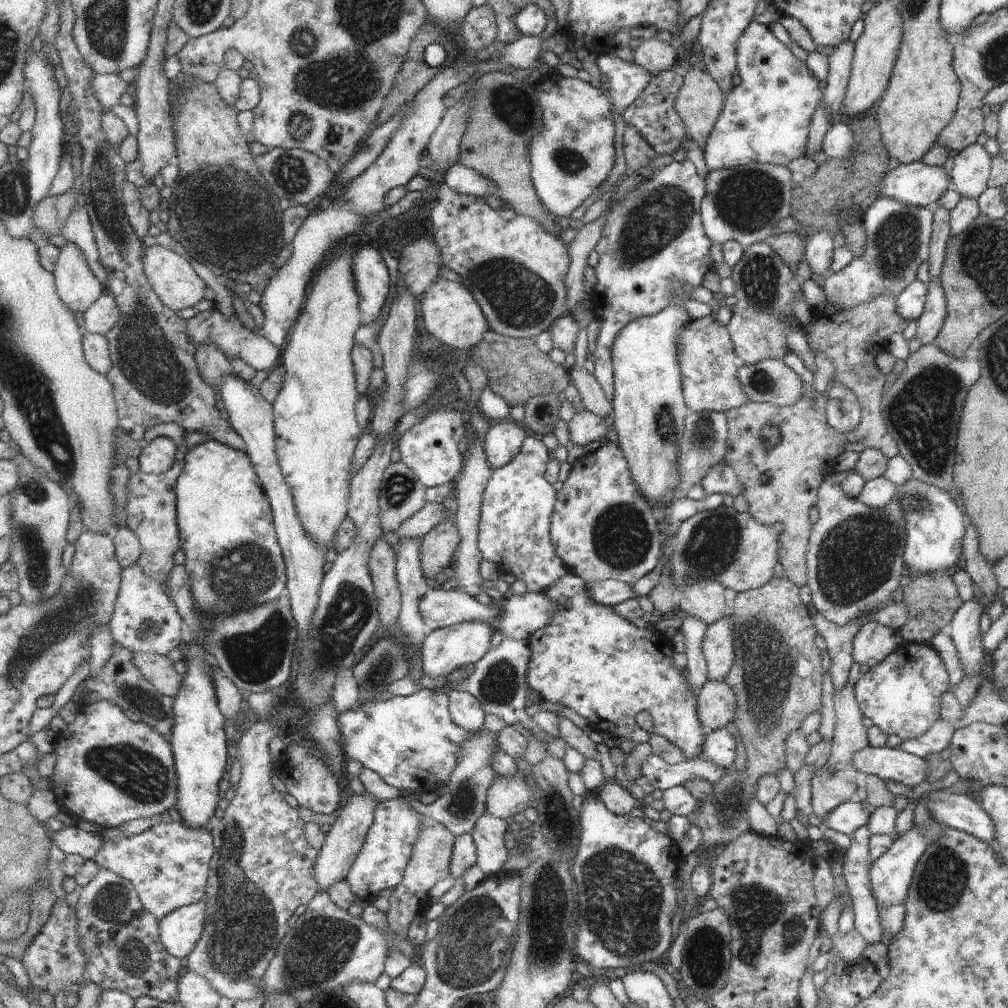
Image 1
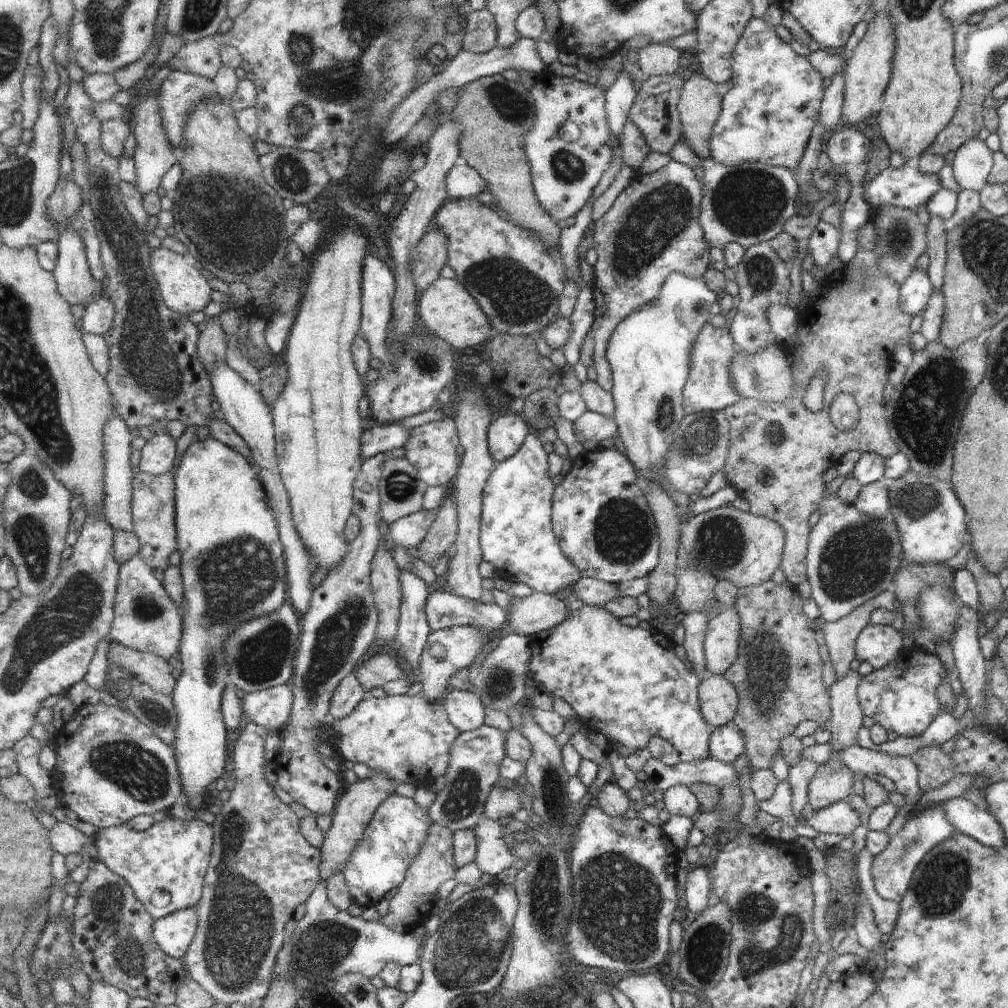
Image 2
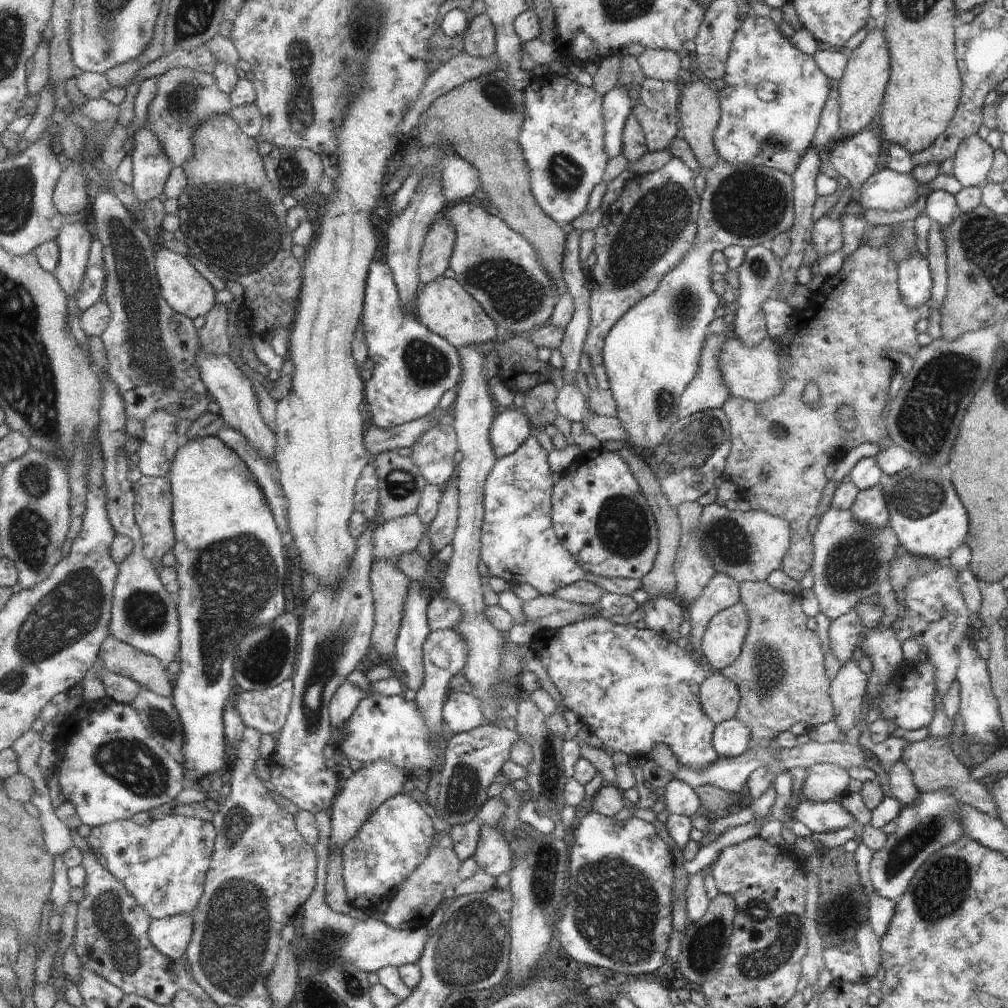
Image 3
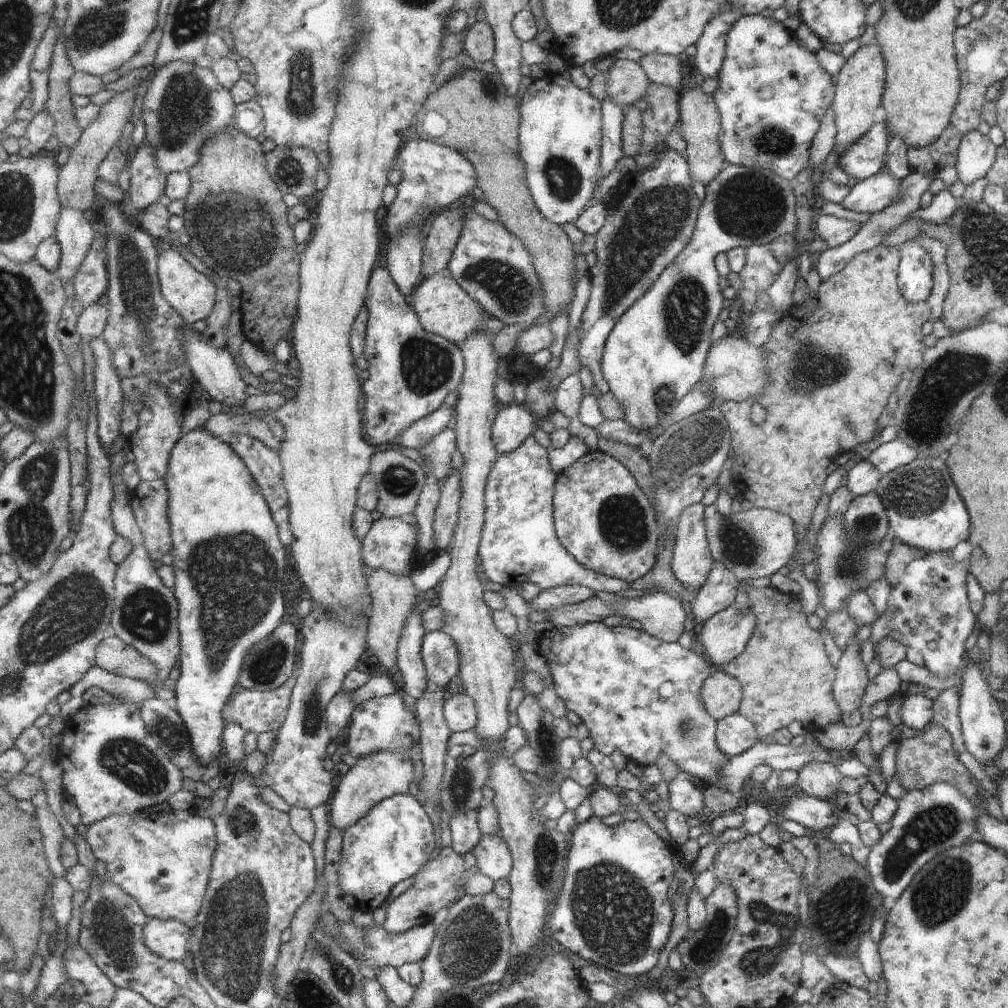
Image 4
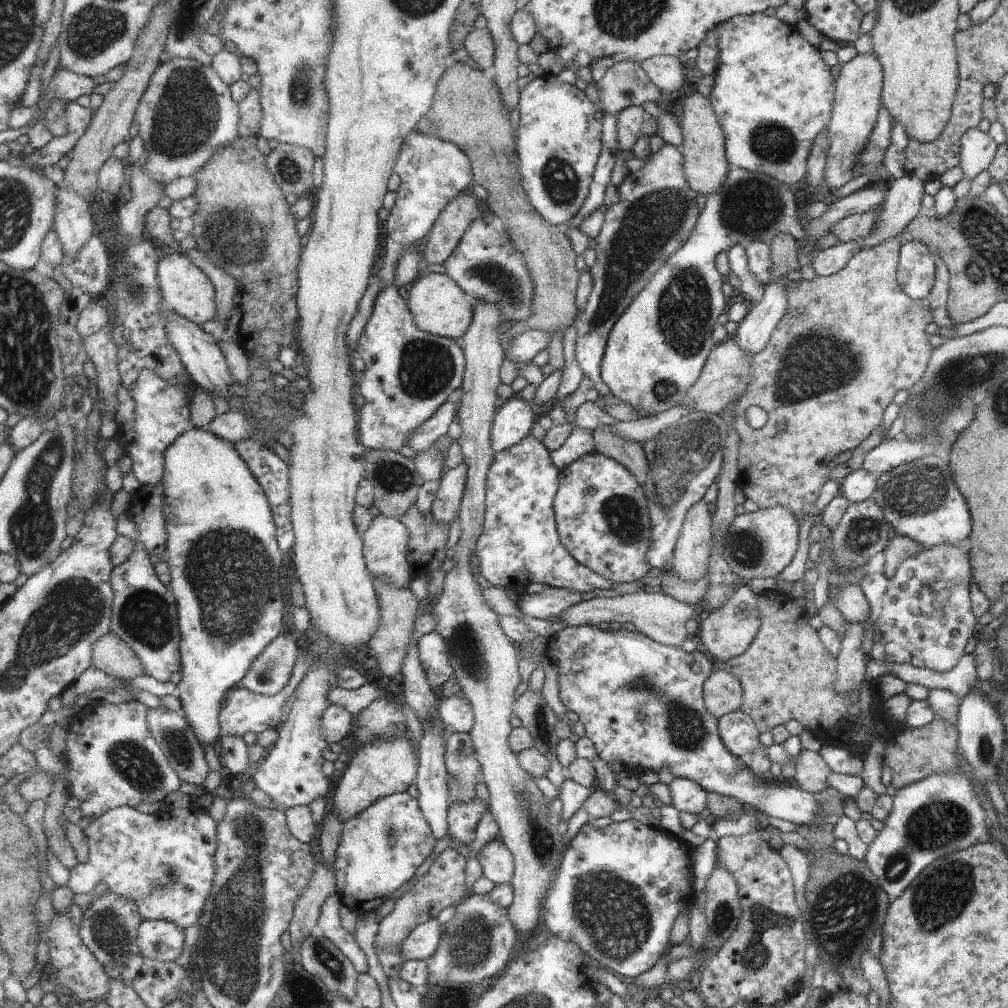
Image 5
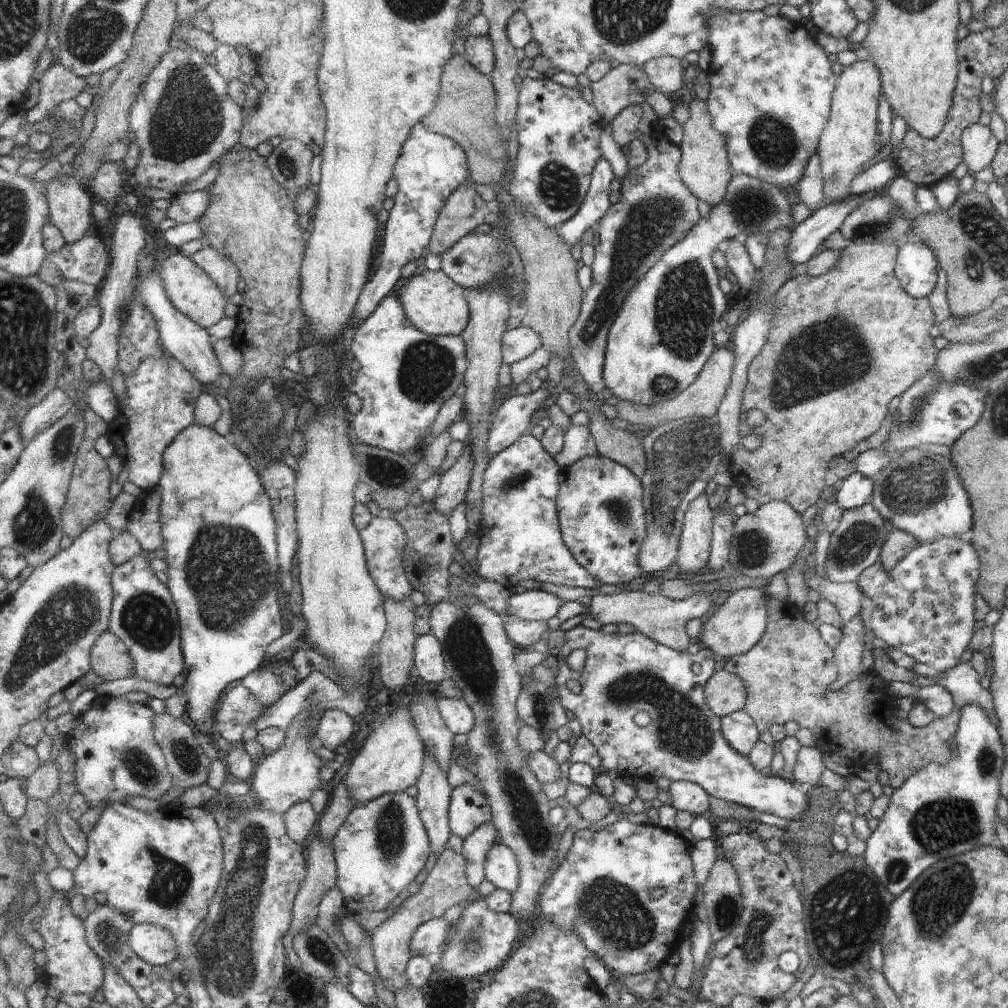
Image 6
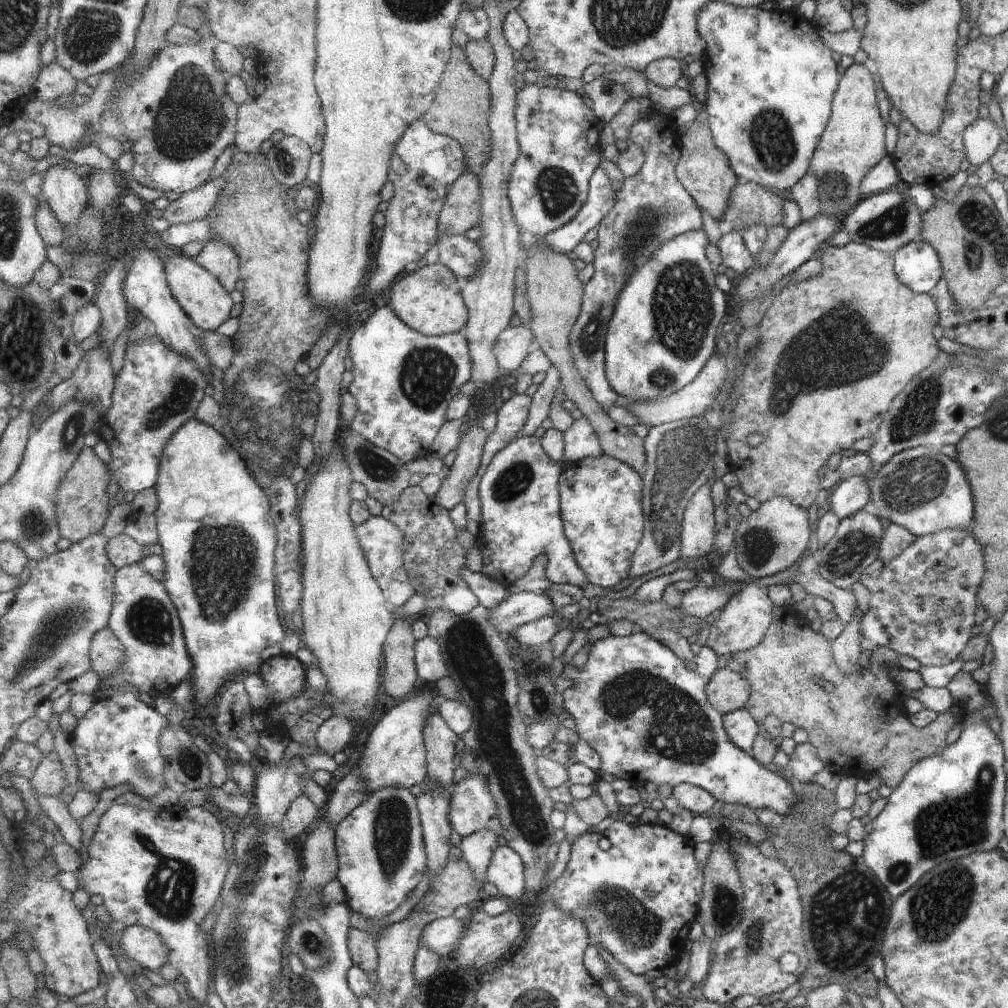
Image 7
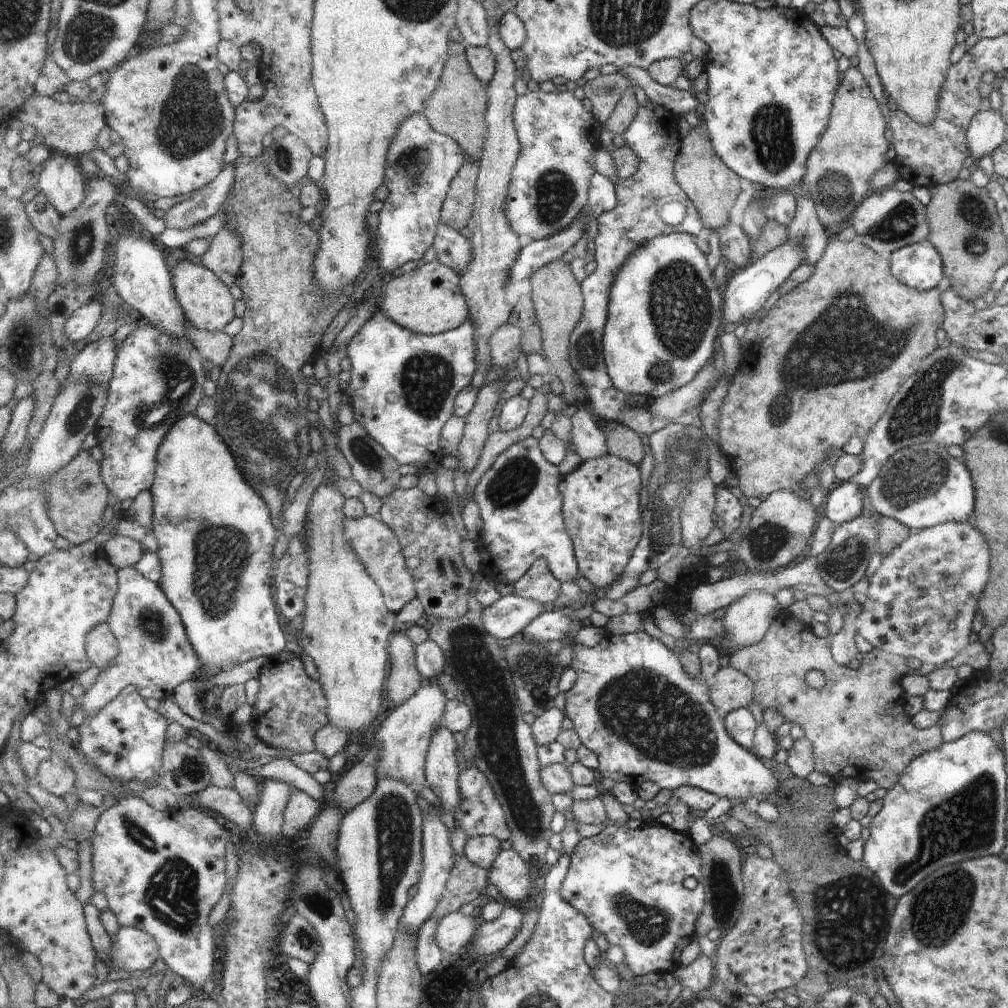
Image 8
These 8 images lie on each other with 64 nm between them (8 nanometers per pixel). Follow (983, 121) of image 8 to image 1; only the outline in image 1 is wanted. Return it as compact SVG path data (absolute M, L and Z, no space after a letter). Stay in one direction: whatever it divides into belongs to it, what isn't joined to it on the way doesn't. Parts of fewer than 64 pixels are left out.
M977 142L957 153L949 176L953 190L960 196L977 199L986 188L990 158L983 146Z

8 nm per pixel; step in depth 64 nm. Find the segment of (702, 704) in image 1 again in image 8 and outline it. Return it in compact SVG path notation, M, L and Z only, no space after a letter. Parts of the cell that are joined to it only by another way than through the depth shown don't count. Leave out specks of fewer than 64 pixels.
M726 665L715 673L708 685L710 702L718 711L731 712L747 707L754 693L754 683L747 675Z

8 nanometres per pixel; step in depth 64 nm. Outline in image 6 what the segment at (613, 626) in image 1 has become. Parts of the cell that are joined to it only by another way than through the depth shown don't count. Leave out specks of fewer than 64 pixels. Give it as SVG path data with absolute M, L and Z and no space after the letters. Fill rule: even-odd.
M571 624L566 626L562 636L565 639L565 643L557 656L557 660L559 662L559 672L555 678L559 698L562 706L567 710L570 710L580 723L580 726L582 727L582 734L594 745L594 748L600 756L601 767L606 772L613 772L613 770L617 770L618 775L621 773L628 774L631 778L643 778L648 781L656 781L659 780L659 778L667 778L667 780L670 780L671 782L693 782L698 784L711 797L715 797L721 801L747 806L747 808L752 808L753 810L758 810L759 812L766 812L767 814L777 816L777 818L785 818L785 820L788 821L803 820L805 816L807 816L807 806L809 806L810 800L805 790L797 790L797 788L792 786L787 779L783 779L777 775L771 776L771 774L761 774L761 772L759 772L753 764L749 762L749 759L746 756L744 757L742 754L737 754L737 752L735 752L735 750L727 744L726 739L722 737L722 730L719 730L719 726L721 725L719 722L720 718L717 718L714 711L707 706L705 699L705 684L714 673L713 670L715 670L716 661L714 654L709 649L701 647L694 655L692 655L687 652L679 652L679 650L668 647L664 643L659 644L658 642L655 642L655 640L651 640L651 638L643 633L634 632L631 634L620 634L616 632L614 634L606 634L602 631L591 630L581 624ZM575 650L583 650L587 654L585 665L581 668L581 670L573 670L573 668L569 666L569 662L567 662L569 654L571 654L571 652L575 652ZM569 680L576 680L579 682L581 688L580 692L573 692L573 690L567 686L567 682L569 682ZM639 712L647 712L650 717L650 721L647 725L640 726L637 722L635 722L635 716L637 716Z

